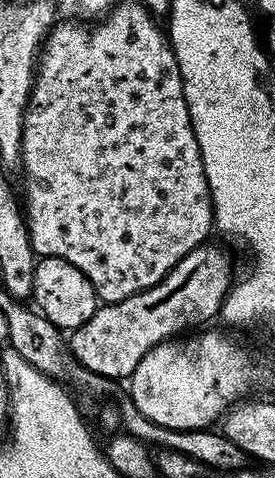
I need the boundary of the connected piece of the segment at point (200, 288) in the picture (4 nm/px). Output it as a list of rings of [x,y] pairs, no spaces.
[[[206,242],[186,253],[186,257],[182,257],[158,285],[150,285],[150,289],[126,297],[126,301],[97,306],[94,317],[71,332],[70,350],[76,360],[107,379],[127,380],[150,349],[193,329],[203,328],[215,315],[217,318],[224,306],[224,298],[232,289],[234,274],[231,261],[214,243]]]

